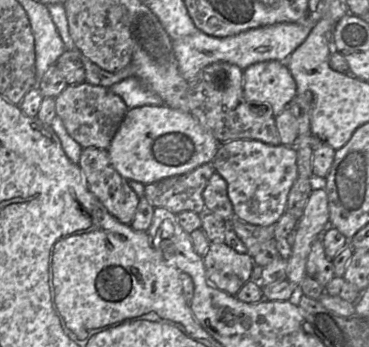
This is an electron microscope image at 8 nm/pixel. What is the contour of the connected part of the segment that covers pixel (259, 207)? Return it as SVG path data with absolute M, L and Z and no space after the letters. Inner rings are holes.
M238 139L220 143L212 160L215 172L227 183L234 217L259 226L274 225L286 211L289 191L298 177L297 151L293 146L269 145L258 140Z

